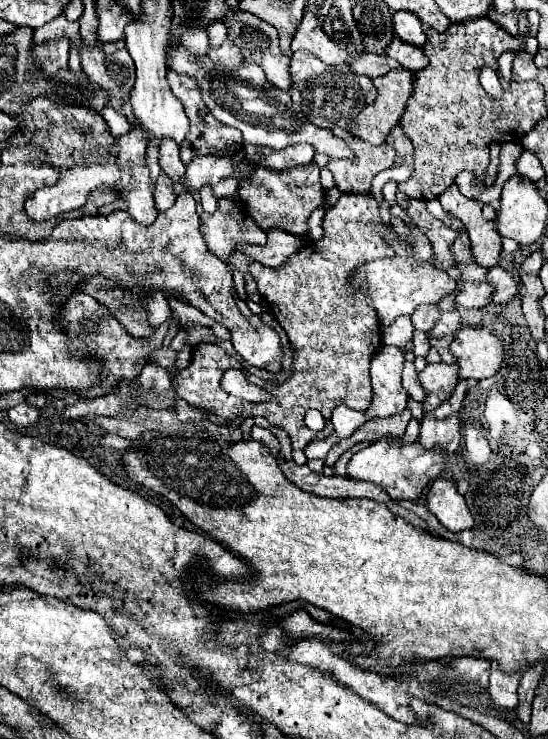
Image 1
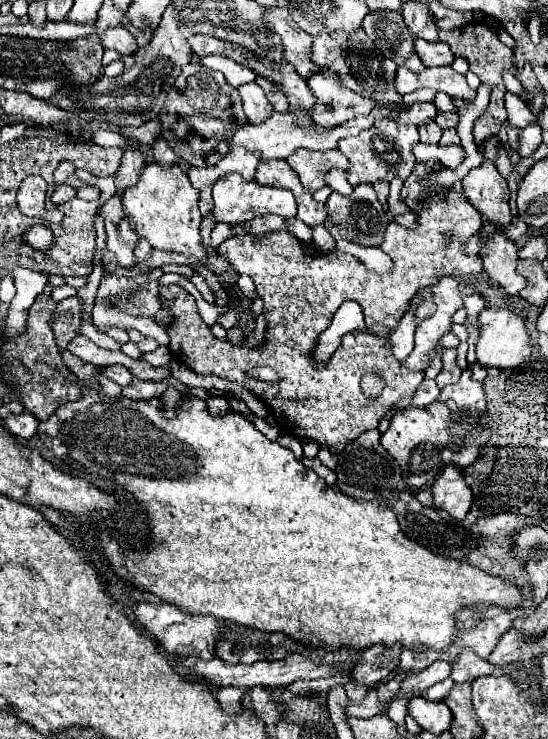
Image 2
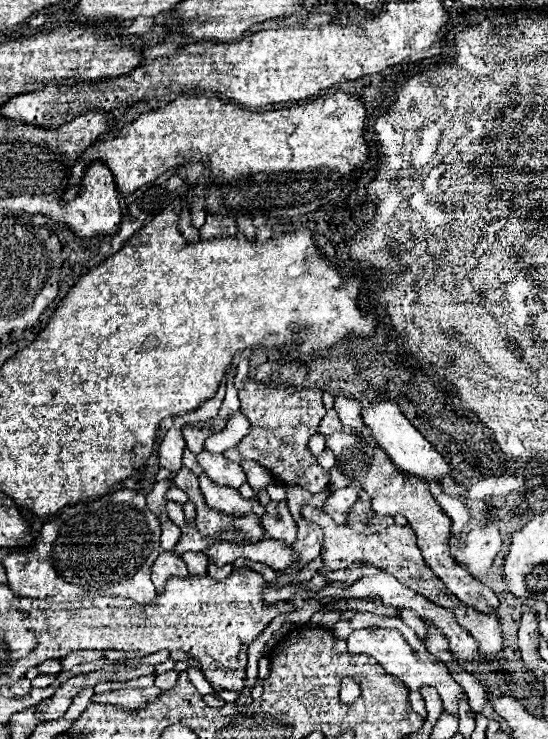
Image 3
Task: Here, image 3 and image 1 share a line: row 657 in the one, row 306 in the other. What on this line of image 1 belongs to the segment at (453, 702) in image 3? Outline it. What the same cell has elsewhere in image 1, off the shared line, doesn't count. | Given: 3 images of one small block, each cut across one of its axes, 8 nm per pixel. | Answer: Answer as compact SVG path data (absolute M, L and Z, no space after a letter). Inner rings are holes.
M390 226L382 232L382 236L386 236L386 240L392 244L394 258L375 260L364 266L358 266L348 282L348 294L352 296L356 292L362 292L378 312L378 320L382 326L392 324L398 316L412 314L420 304L436 304L442 296L454 292L456 282L444 270L438 270L432 264L418 264L416 260L412 260L412 256L406 254L408 244Z

